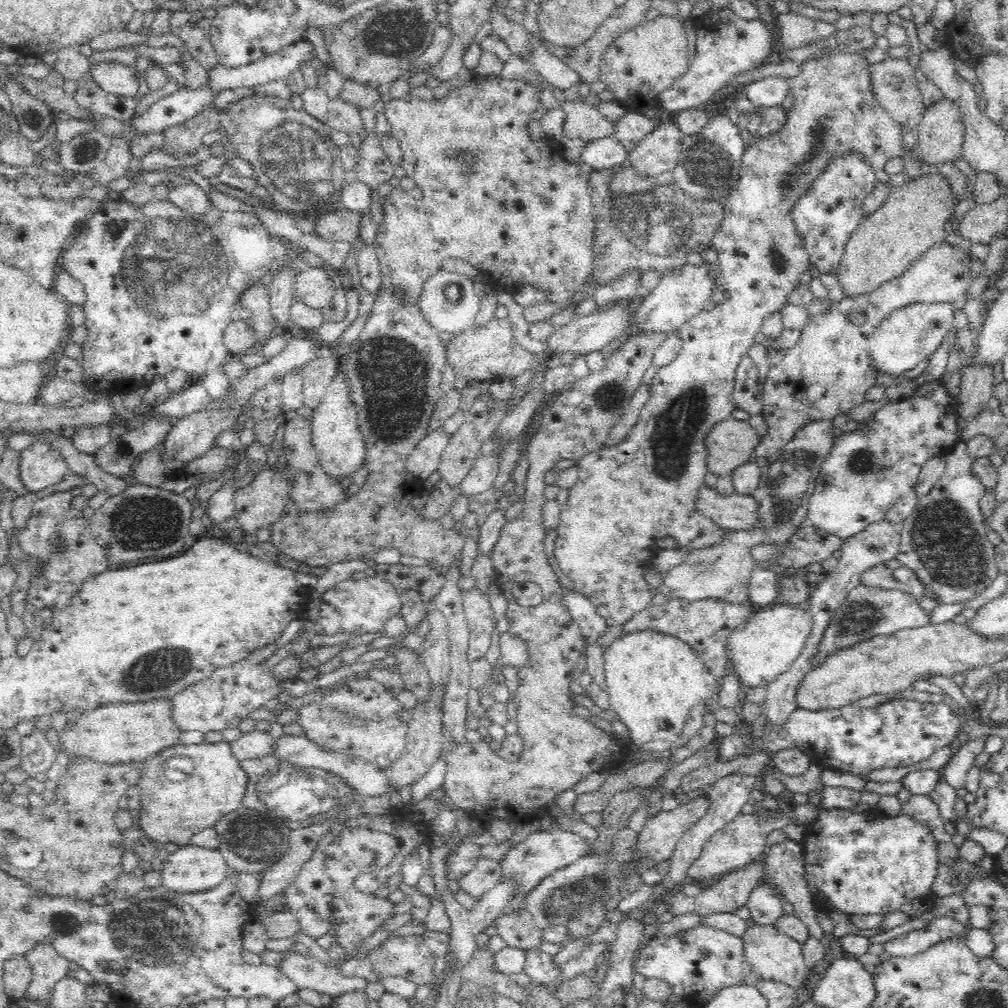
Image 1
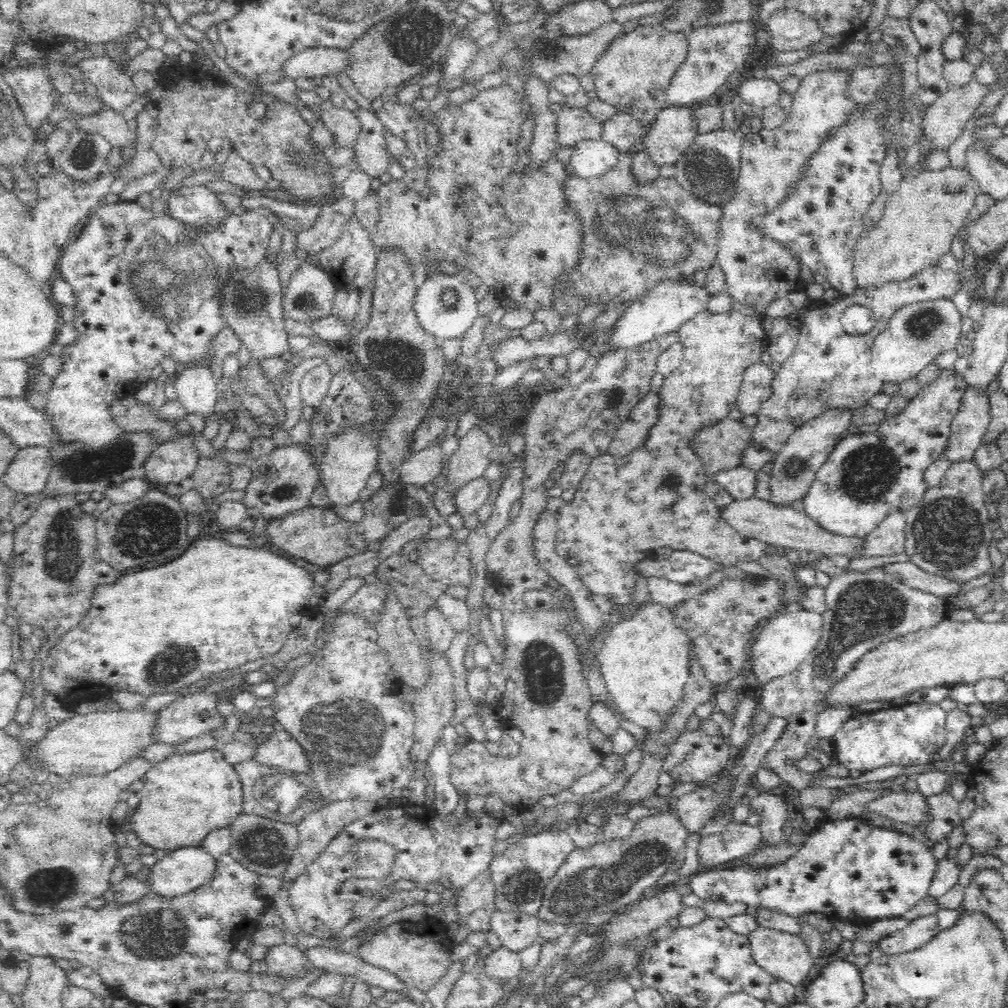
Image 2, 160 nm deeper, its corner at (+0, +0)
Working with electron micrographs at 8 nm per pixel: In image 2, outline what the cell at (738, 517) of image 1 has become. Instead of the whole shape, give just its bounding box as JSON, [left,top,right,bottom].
[718,496,863,558]

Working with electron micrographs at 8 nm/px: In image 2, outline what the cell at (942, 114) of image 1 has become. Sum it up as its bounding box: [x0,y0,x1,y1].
[921,79,988,153]

